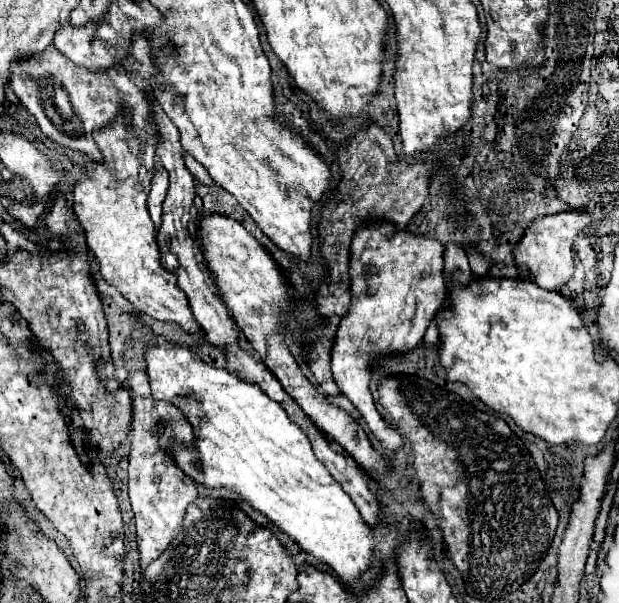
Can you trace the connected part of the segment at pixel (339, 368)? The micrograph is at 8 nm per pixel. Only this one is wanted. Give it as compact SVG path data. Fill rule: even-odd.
M363 225L355 231L351 241L351 261L349 261L349 277L351 277L351 307L347 315L341 319L335 343L331 347L331 373L341 389L343 395L349 397L349 401L359 409L365 423L373 431L373 435L381 441L383 447L389 451L397 451L403 447L403 437L397 429L387 425L379 411L375 409L375 401L369 389L373 365L379 357L387 355L403 355L413 351L421 341L423 335L443 305L447 297L447 287L443 279L443 253L445 247L439 241L433 241L429 237L417 237L409 235L409 231L397 231L393 233L393 225Z

